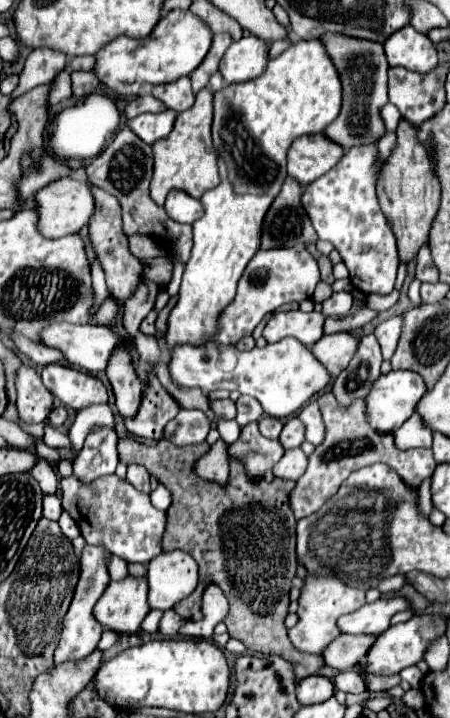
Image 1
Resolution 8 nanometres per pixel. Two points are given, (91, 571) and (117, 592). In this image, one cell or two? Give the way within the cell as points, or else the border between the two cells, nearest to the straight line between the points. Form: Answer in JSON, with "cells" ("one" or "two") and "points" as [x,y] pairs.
{"cells":"two","points":[[104,629],[102,624],[97,622],[93,610],[98,599],[104,594],[106,587],[111,582]]}

